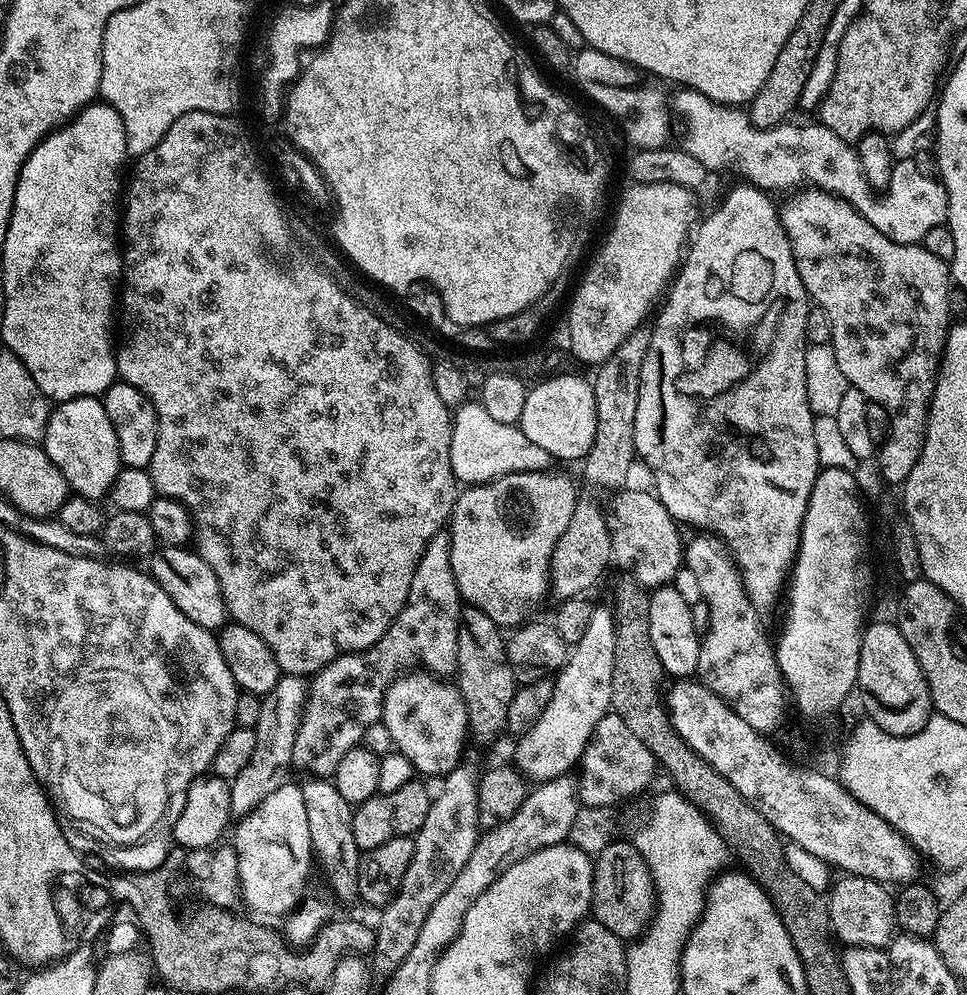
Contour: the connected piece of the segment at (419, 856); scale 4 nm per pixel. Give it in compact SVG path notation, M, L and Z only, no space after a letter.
M433 808L427 811L426 819L414 837L415 852L406 868L406 875L395 895L388 904L379 911L378 926L375 925L376 947L375 956L393 968L400 964L402 958L410 952L417 937L418 930L426 920L430 907L442 896L450 886L458 871L462 870L474 846L480 837L480 812L456 812L452 808Z

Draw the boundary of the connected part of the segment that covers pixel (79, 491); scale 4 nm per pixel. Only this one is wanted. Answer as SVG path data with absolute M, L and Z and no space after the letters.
M79 396L76 400L57 403L51 409L48 425L45 426L42 447L46 455L52 459L54 466L62 470L69 489L77 496L85 496L88 500L103 501L112 491L112 483L116 480L122 467L118 454L118 438L114 434L114 426L110 426L110 418L106 418L103 399L94 396Z

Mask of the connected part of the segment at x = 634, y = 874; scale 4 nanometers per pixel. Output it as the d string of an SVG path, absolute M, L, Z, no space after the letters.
M613 839L594 856L592 877L591 915L620 940L632 942L642 937L656 914L656 887L642 854L627 839Z

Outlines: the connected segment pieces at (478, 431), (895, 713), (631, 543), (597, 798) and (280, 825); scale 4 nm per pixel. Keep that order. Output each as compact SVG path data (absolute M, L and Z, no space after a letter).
M465 402L451 417L450 466L461 485L485 484L515 472L540 472L547 469L550 457L542 446L530 442L519 426L497 422L478 402Z
M895 626L888 628L865 627L858 654L856 682L864 691L864 708L867 719L882 730L895 736L911 736L926 726L930 715L928 683L920 674L918 662L912 659L910 646L904 644L902 634Z
M621 491L612 504L612 512L610 508L611 559L616 564L620 563L628 571L625 573L645 590L671 585L676 571L682 568L682 539L678 522L651 491L628 491Z
M609 710L598 722L578 765L578 795L581 805L615 809L615 804L644 792L658 773L654 754L633 732L618 713Z
M289 782L274 790L270 798L258 802L250 814L239 817L234 847L238 854L238 874L242 898L264 916L283 917L300 903L305 895L304 883L314 866L310 842L310 822L302 802L300 784Z

